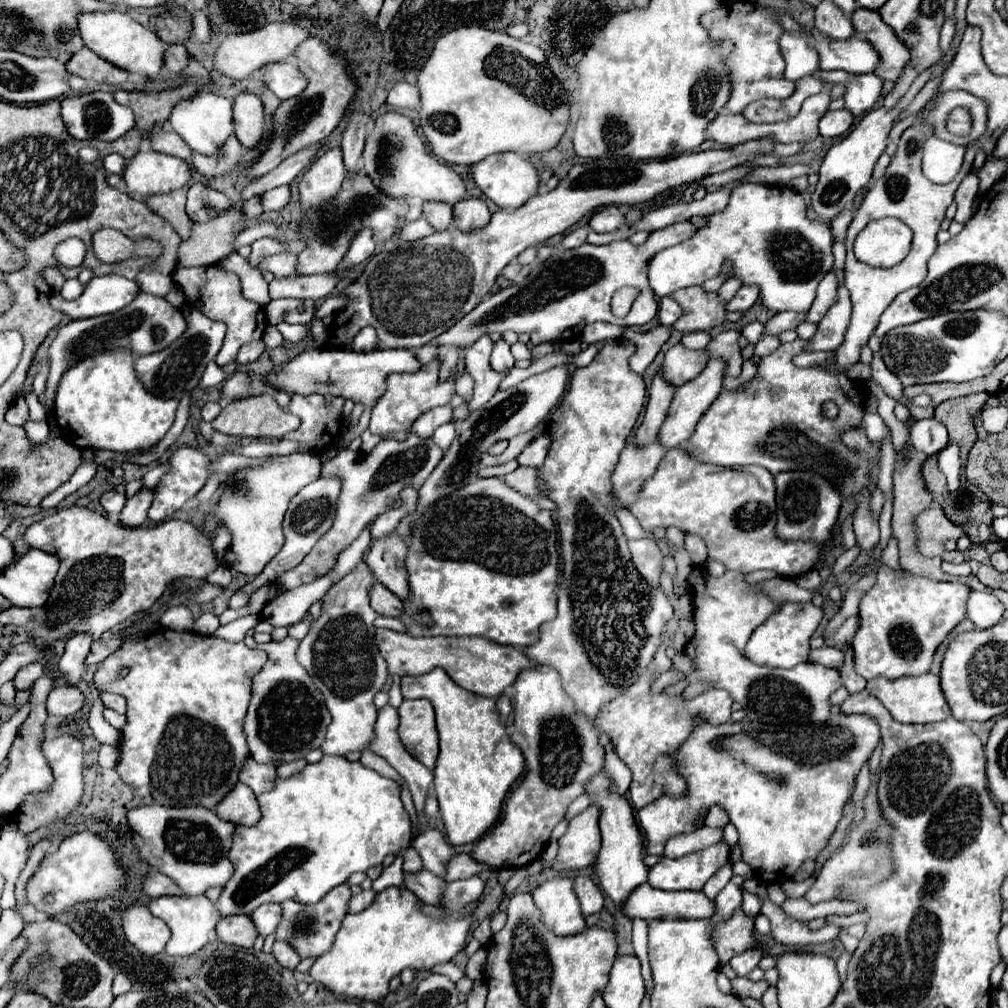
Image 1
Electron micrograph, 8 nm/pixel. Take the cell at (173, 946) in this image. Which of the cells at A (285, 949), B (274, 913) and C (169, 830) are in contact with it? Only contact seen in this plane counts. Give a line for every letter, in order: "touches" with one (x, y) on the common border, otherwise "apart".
A: apart
B: apart
C: touches (194, 895)

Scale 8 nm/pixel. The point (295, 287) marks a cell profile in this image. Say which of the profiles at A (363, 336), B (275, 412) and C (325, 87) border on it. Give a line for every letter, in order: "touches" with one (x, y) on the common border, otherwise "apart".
A: apart
B: apart
C: apart

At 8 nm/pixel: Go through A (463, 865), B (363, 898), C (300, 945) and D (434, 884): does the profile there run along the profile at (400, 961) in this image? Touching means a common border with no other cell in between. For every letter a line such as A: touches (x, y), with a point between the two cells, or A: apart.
A: touches (463, 878)
B: touches (366, 907)
C: touches (333, 938)
D: touches (413, 893)

